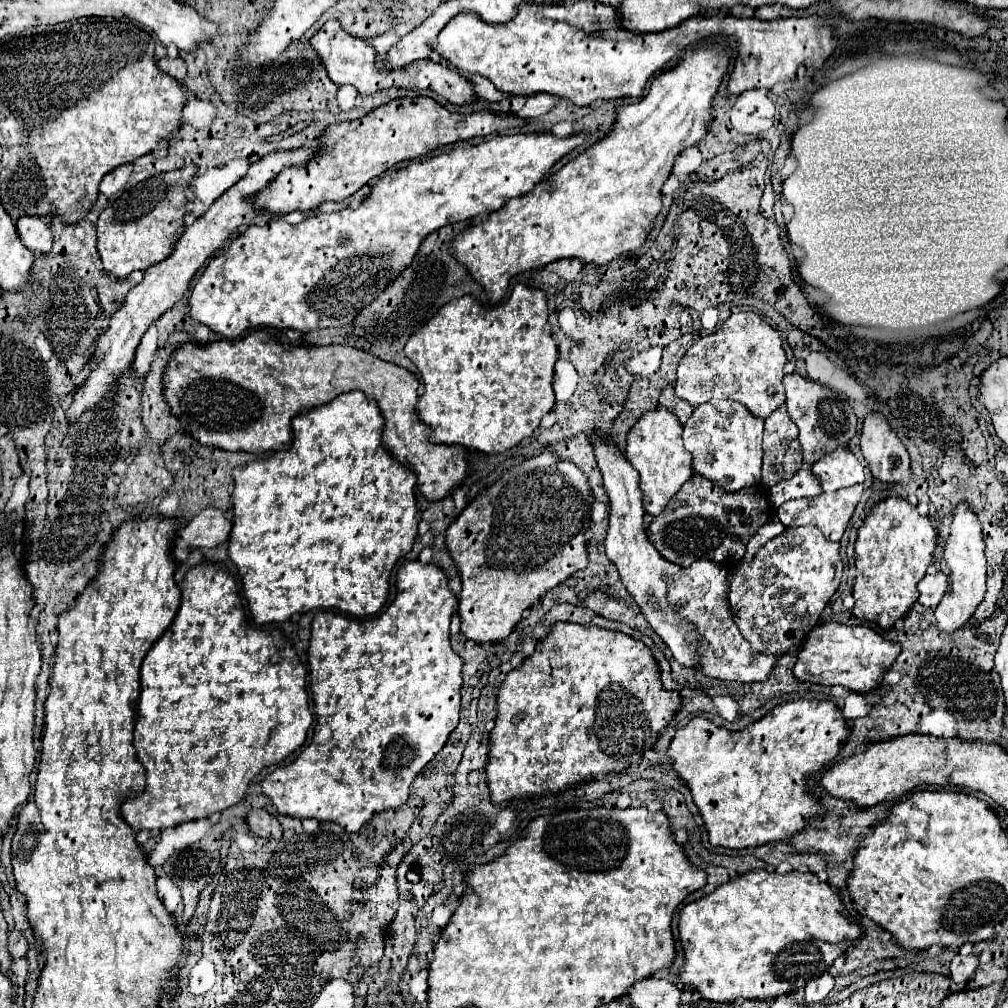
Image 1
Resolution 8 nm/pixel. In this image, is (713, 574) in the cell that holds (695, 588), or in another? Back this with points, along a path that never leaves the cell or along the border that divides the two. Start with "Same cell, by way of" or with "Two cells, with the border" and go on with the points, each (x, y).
Same cell, by way of (700, 574)

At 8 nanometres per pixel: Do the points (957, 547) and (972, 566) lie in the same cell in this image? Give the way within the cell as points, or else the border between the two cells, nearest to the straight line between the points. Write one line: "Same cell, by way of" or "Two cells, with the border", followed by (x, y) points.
Same cell, by way of (967, 558)

